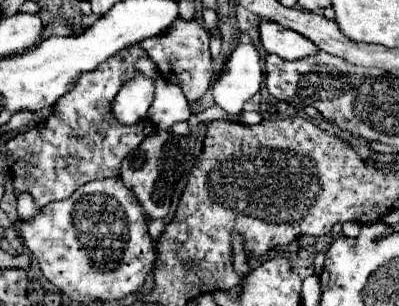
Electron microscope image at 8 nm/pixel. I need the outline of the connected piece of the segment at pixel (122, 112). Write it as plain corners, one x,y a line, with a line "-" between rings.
138,75
128,81
112,101
112,119
122,125
136,125
146,117
148,105
154,99
154,81
146,75

